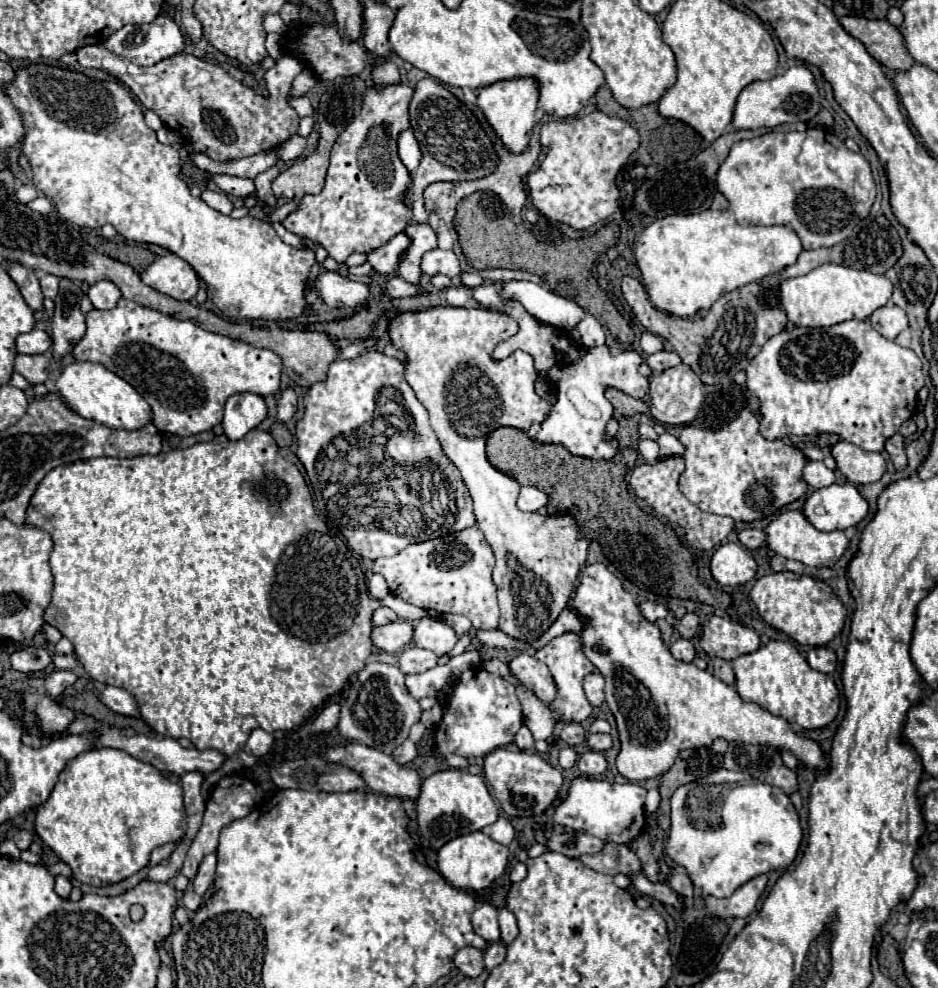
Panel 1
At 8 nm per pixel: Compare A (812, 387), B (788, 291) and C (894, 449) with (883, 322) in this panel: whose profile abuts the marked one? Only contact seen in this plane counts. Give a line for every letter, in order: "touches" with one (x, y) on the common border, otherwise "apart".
A: touches (879, 332)
B: touches (878, 308)
C: apart

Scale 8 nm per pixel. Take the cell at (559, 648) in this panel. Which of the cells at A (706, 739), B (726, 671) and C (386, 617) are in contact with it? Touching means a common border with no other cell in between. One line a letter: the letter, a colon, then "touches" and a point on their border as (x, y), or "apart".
A: touches (584, 653)
B: apart
C: apart

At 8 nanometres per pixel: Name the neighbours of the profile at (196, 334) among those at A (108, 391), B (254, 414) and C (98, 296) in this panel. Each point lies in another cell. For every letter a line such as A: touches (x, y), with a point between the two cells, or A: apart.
A: touches (122, 378)
B: touches (235, 394)
C: touches (109, 308)

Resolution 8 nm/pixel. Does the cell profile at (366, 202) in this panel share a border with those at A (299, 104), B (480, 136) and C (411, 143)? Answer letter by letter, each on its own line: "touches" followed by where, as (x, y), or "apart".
A: apart
B: touches (408, 107)
C: touches (399, 156)

